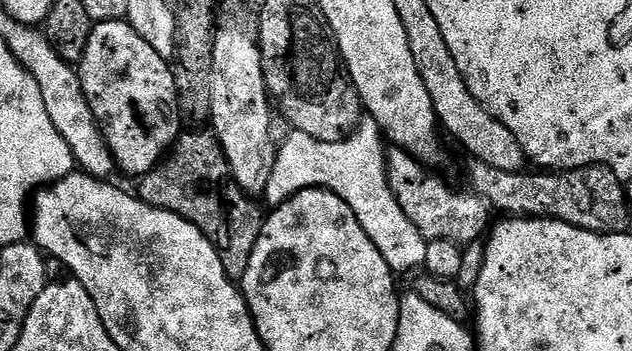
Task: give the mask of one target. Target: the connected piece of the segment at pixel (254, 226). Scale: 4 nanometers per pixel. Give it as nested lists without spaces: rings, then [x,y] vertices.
[[[190,129],[178,140],[158,166],[137,180],[138,198],[156,209],[176,213],[184,221],[196,225],[216,249],[228,278],[241,281],[248,270],[252,251],[261,235],[264,212],[255,200],[240,189],[230,175],[228,157],[213,130]]]

